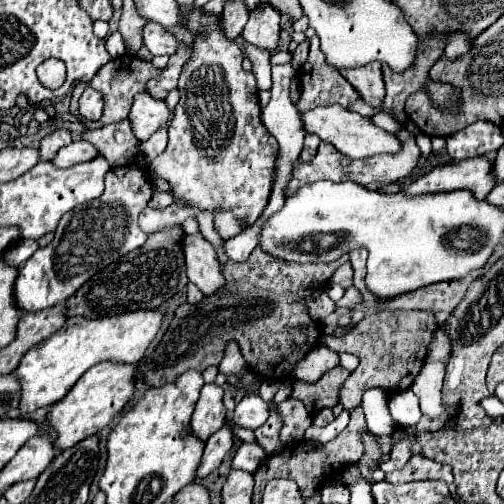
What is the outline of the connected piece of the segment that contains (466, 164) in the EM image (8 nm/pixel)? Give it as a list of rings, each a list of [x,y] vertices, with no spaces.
[[[486,156],[450,162],[436,166],[422,178],[414,180],[410,186],[404,188],[404,192],[408,196],[418,196],[418,194],[470,190],[476,200],[484,200],[486,194],[494,188],[494,178],[490,172],[492,162]]]

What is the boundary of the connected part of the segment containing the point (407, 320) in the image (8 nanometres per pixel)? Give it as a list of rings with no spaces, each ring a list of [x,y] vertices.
[[[382,310],[382,312],[368,312],[364,320],[358,322],[346,336],[332,336],[332,334],[324,336],[324,344],[330,350],[360,356],[358,368],[354,370],[354,374],[348,376],[348,380],[338,390],[338,402],[344,406],[344,410],[350,412],[352,408],[360,406],[362,394],[370,388],[382,388],[388,396],[408,390],[422,368],[422,362],[426,358],[428,346],[436,330],[438,322],[432,310],[412,310],[412,312]]]

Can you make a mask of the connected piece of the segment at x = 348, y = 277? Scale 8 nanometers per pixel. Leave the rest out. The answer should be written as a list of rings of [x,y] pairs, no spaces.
[[[350,262],[342,264],[342,266],[332,274],[330,282],[340,284],[342,288],[350,288],[350,286],[352,286],[352,266],[350,266]]]

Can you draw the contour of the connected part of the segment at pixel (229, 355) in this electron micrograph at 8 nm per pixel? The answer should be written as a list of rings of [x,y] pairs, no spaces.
[[[228,344],[224,356],[226,358],[218,366],[220,374],[226,374],[226,376],[230,376],[230,374],[242,376],[246,372],[246,362],[244,362],[244,358],[242,358],[242,354],[240,354],[240,350],[238,350],[236,344]]]

